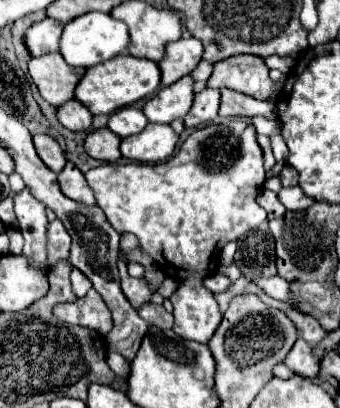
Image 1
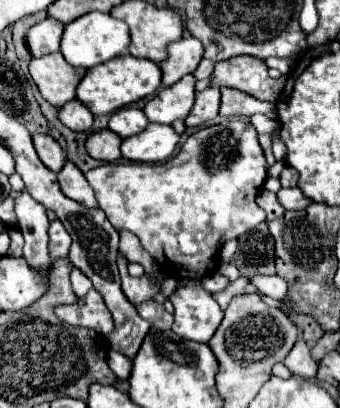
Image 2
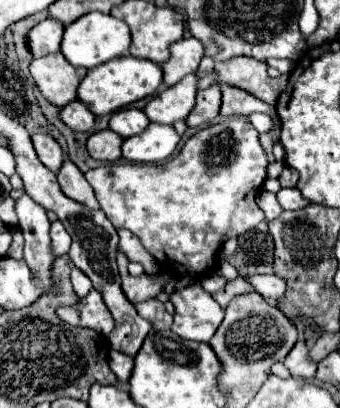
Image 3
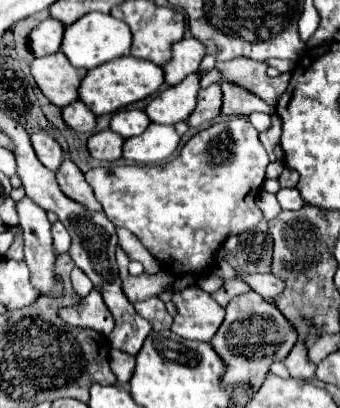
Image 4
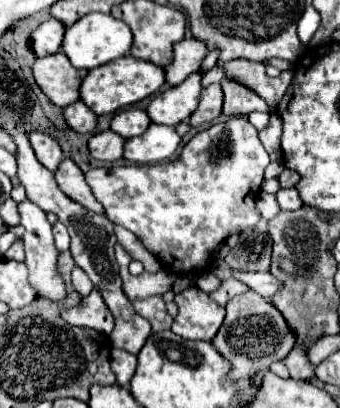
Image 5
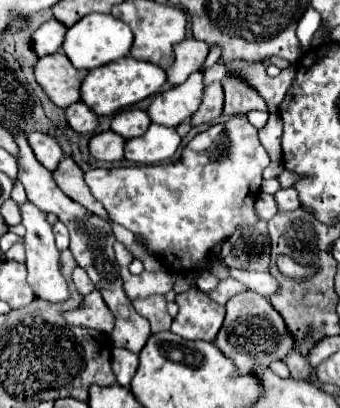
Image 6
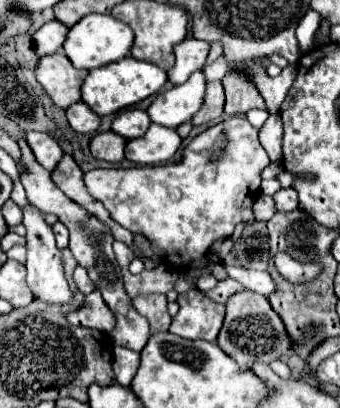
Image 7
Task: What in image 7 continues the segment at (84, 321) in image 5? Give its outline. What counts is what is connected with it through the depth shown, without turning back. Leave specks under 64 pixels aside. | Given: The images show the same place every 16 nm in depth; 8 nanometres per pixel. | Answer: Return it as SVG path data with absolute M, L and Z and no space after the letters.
M98 290L90 292L84 300L84 306L78 310L72 310L66 314L66 320L70 324L76 326L86 326L86 328L94 328L100 332L110 334L114 328L114 314L110 312L110 308L106 306L106 302L102 300L102 294Z

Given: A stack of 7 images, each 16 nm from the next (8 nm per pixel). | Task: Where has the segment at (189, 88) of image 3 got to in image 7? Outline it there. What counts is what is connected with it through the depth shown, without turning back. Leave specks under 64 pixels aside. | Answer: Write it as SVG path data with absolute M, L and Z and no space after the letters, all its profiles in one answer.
M198 70L184 84L156 94L154 102L146 112L152 122L176 128L198 112L204 90L206 90L204 72Z

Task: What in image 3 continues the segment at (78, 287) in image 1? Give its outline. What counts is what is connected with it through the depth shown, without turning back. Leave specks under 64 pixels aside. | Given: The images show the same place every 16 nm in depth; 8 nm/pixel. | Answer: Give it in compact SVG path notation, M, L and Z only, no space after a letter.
M72 268L72 286L74 286L74 292L82 298L82 296L86 296L86 294L90 292L92 282L90 282L90 278L88 278L86 274L82 274L78 268Z

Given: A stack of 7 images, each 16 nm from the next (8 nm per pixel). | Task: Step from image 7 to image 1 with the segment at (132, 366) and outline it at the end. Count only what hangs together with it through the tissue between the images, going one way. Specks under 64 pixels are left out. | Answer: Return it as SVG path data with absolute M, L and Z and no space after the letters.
M116 352L108 354L106 362L108 362L108 366L110 366L116 374L120 374L120 376L128 376L128 372L130 372L130 364L128 364L120 354L116 354Z

